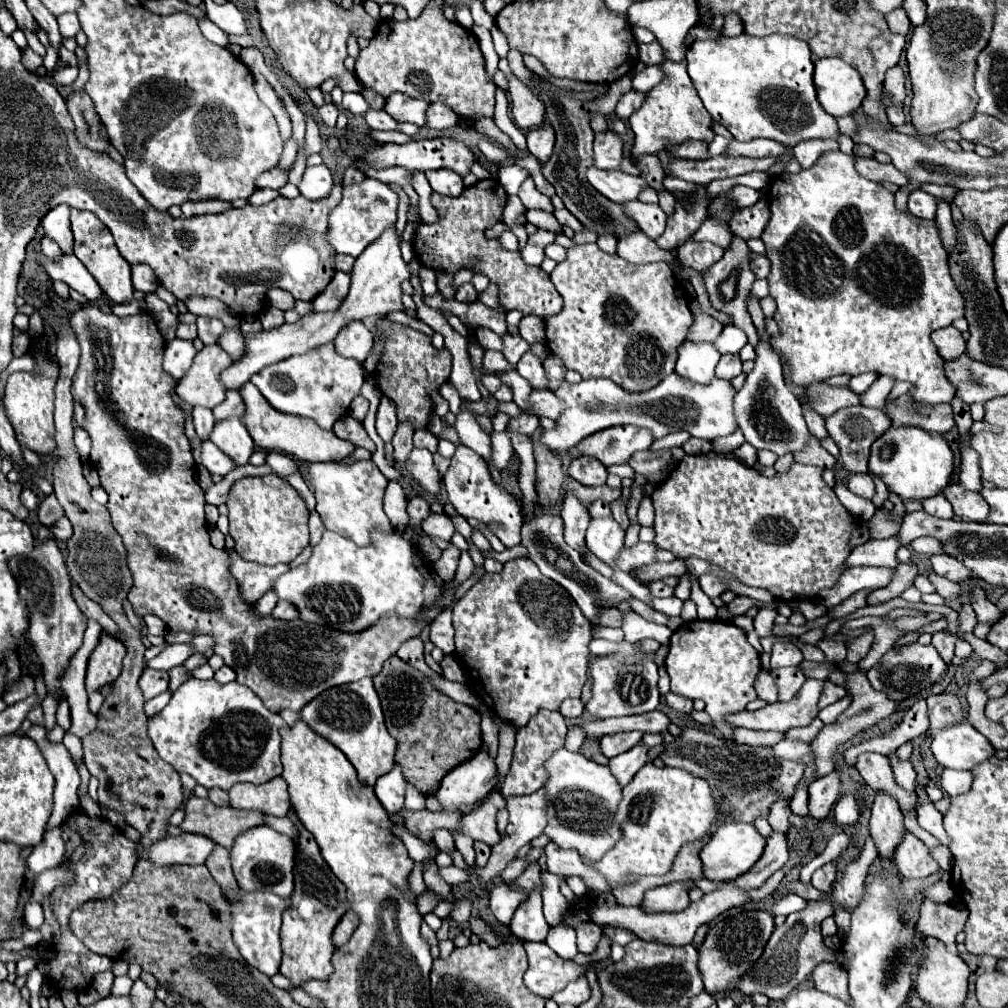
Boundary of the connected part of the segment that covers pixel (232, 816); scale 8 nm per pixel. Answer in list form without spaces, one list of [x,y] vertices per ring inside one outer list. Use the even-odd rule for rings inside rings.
[[[191,797],[187,801],[185,813],[185,821],[181,823],[183,831],[207,835],[225,849],[231,849],[233,839],[241,831],[263,825],[263,813],[239,811],[233,807],[217,807],[209,799],[199,797]]]

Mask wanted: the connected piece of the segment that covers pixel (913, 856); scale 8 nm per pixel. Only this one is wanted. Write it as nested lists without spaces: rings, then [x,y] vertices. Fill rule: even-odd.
[[[907,829],[903,831],[903,839],[893,853],[893,863],[899,869],[899,873],[907,879],[929,877],[939,871],[939,865],[931,857],[925,843]]]

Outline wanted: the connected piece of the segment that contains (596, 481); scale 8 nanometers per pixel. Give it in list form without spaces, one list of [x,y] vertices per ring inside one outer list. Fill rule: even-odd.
[[[589,457],[573,459],[567,473],[575,481],[579,481],[581,485],[587,485],[587,487],[605,485],[605,479],[607,479],[607,469],[597,459],[589,459]]]

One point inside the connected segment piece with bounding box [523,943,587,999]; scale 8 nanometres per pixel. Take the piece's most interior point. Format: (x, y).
(547, 973)

